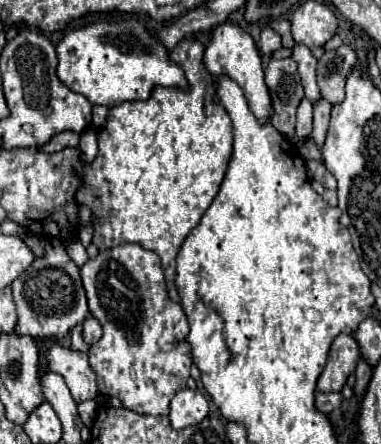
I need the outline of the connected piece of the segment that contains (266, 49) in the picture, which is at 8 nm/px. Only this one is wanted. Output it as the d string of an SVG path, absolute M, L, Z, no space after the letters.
M263 29L259 37L259 49L263 55L271 55L275 49L281 49L281 37L273 29Z

